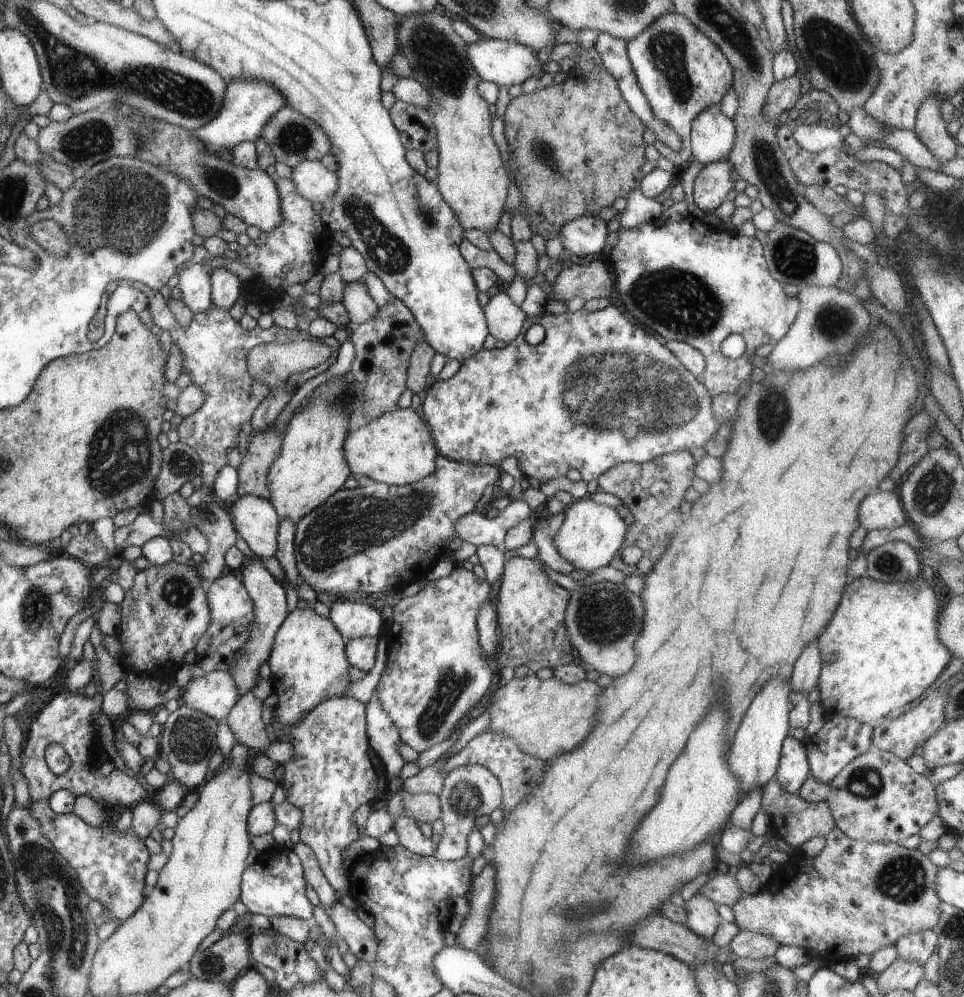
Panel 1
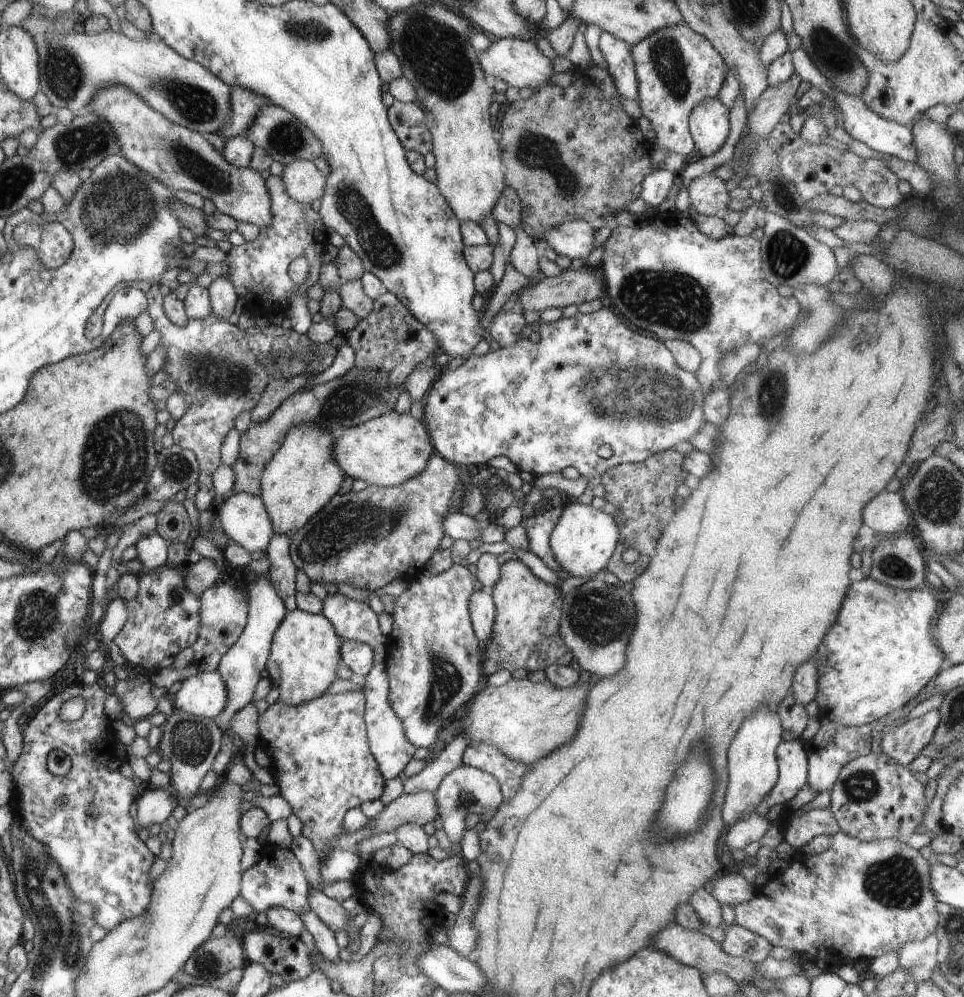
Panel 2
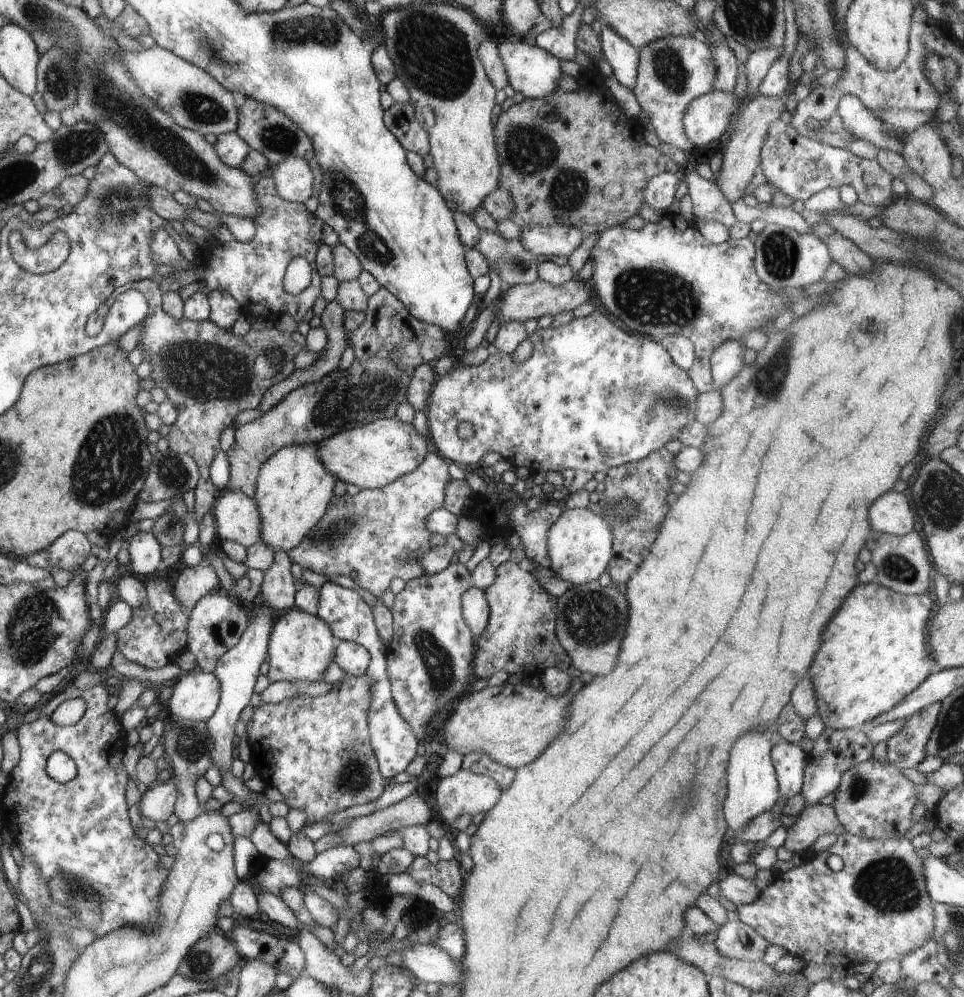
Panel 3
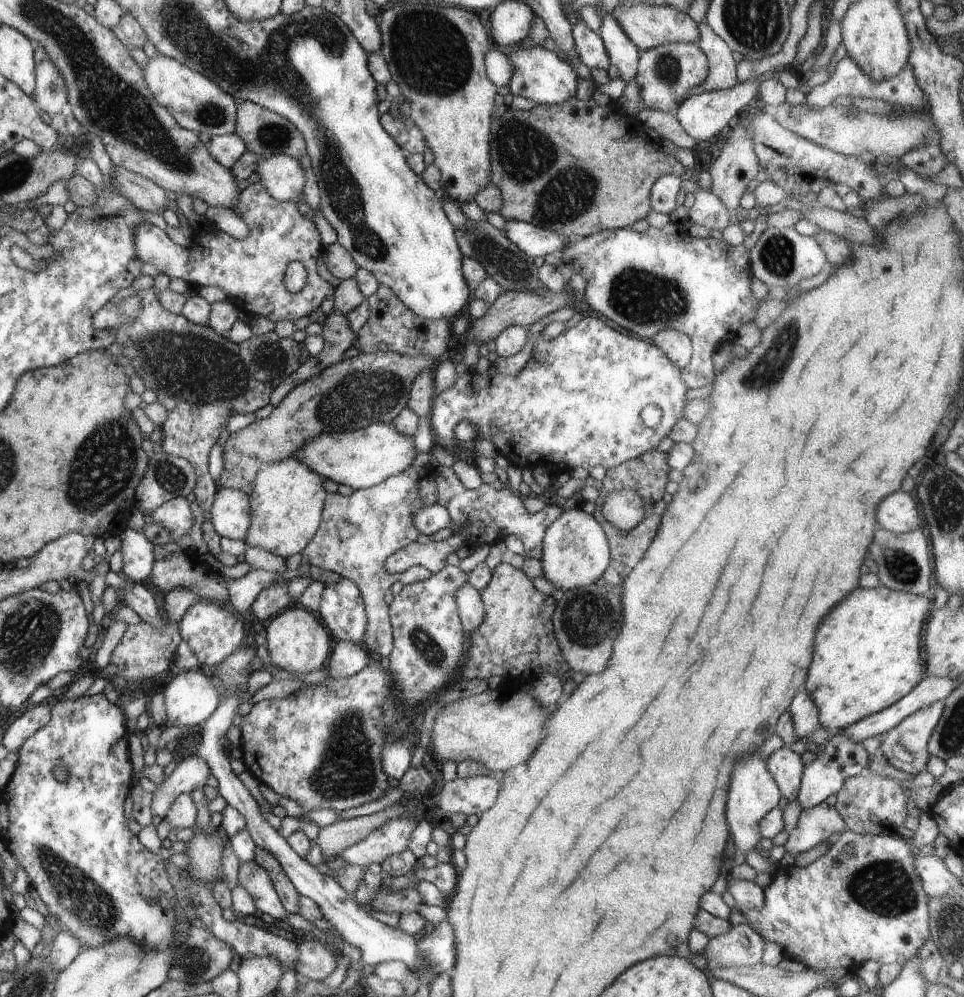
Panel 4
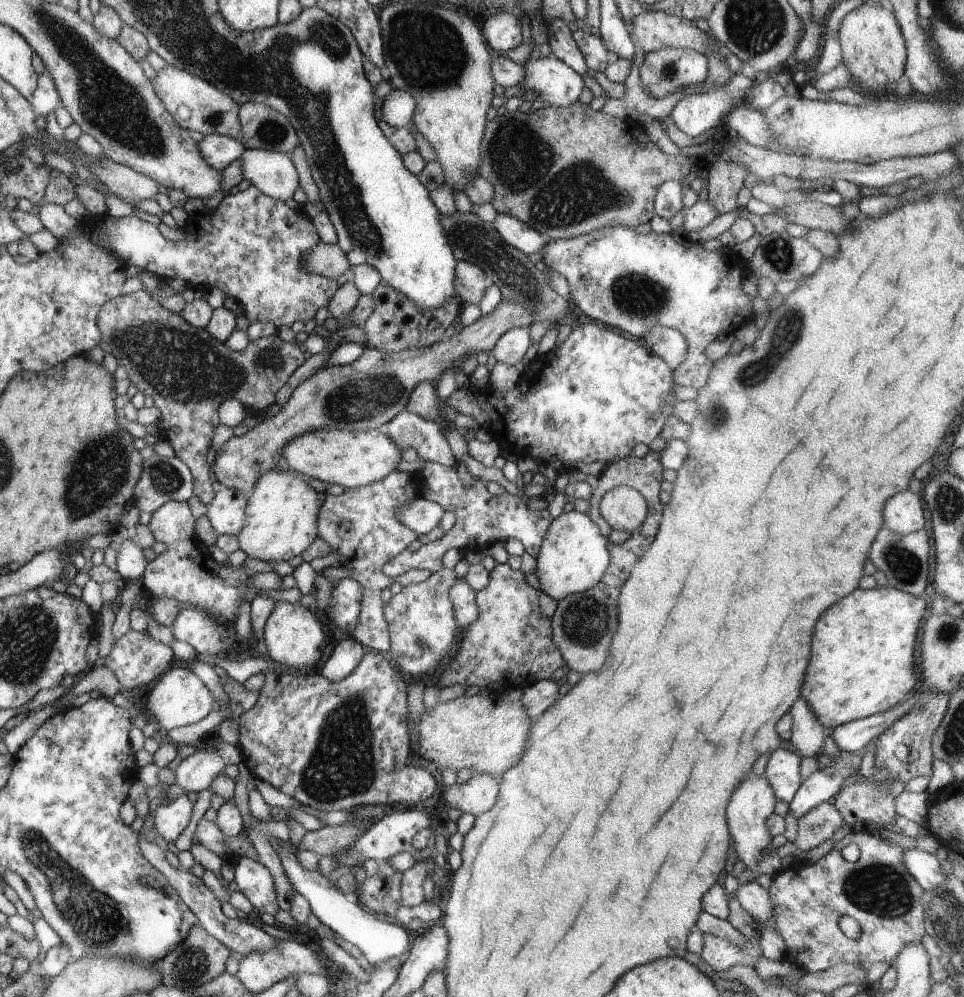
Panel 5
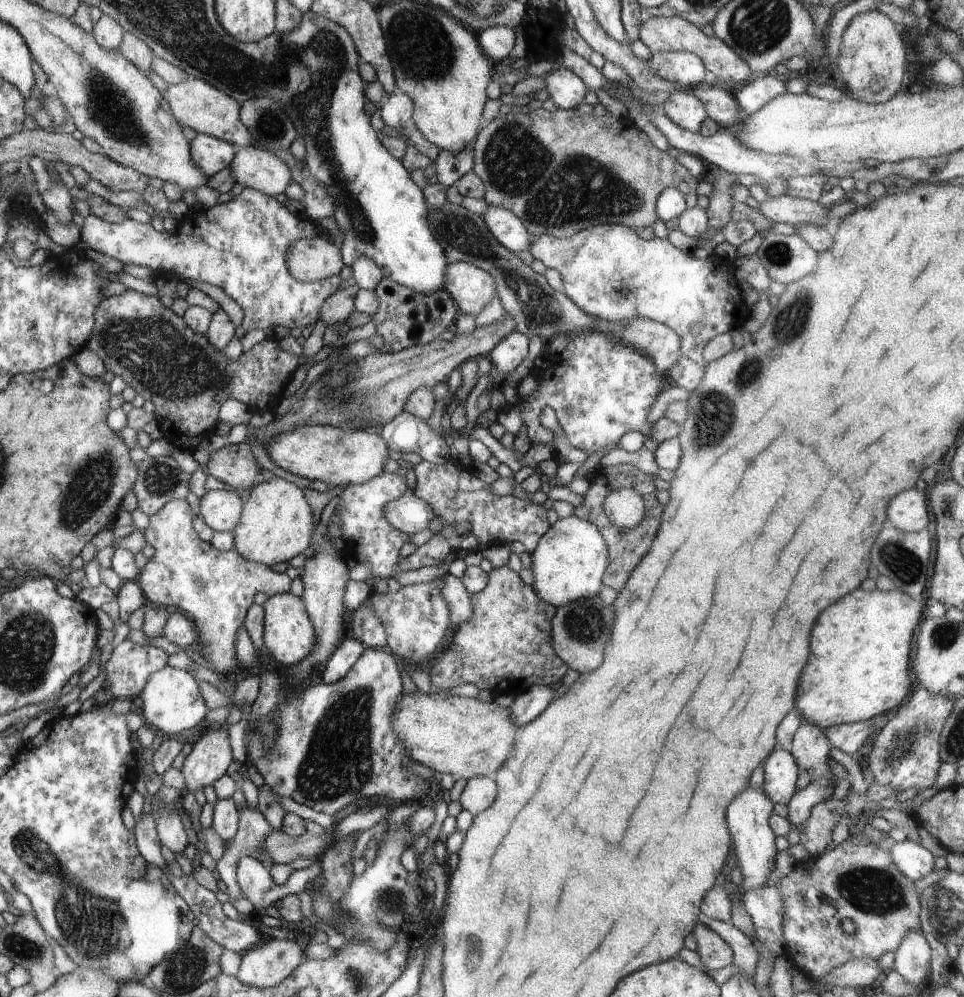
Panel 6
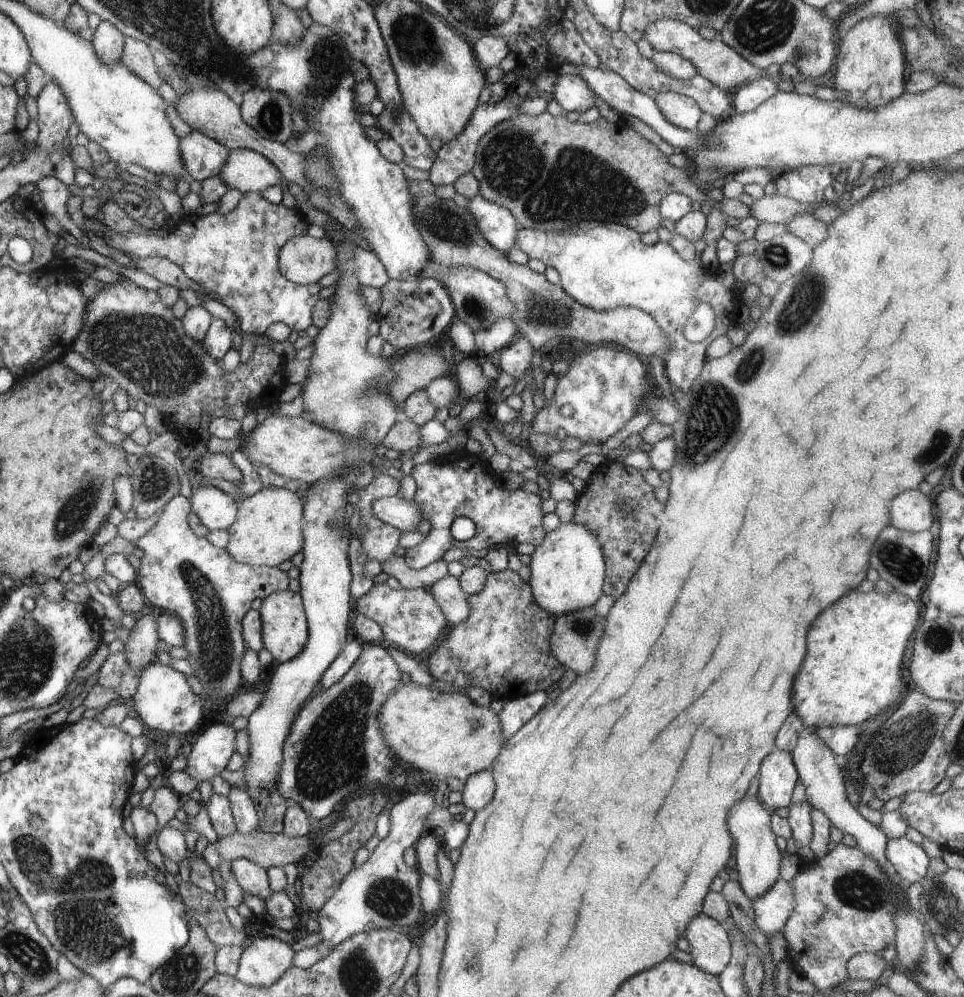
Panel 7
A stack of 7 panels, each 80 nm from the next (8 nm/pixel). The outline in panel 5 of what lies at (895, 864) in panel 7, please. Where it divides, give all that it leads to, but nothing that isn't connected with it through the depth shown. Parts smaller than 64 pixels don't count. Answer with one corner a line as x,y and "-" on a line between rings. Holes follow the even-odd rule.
918,847
904,849
902,860
906,870
924,890
940,886
948,878
942,873
942,865
936,855

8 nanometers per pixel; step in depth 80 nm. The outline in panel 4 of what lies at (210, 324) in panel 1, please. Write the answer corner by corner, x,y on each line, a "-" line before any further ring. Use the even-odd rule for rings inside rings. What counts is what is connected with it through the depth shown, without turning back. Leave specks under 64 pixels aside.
126,287
113,296
92,317
93,325
99,329
107,329
115,332
115,340
124,344
124,356
130,358
129,364
134,367
135,375
142,378
148,390
155,390
157,402
167,411
167,419
161,424
164,431
161,447
164,453
187,460
194,469
196,475
195,494
196,509
202,514
211,510
216,494
220,489
218,481
209,471
209,454
214,440
218,440
222,432
222,424
226,420
226,414
236,411
240,414
256,412
259,408
270,403
272,391
285,378
288,378
303,362
301,359
302,347
293,337
285,339
278,337
276,331
270,331
263,335
252,335
241,344
232,343
227,336
219,335
212,327
200,326
190,322
181,314
175,315
167,311
161,305
156,290
150,287
140,291
-
138,295
141,298
142,308
139,317
127,319
121,312
121,304
128,297

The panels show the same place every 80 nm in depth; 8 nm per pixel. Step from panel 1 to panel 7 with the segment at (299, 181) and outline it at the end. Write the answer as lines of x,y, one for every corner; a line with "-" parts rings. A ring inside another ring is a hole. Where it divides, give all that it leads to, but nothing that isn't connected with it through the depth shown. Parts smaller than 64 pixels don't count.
232,149
228,154
228,162
224,164
219,174
228,189
238,189
244,192
260,193
271,186
278,186
282,179
281,171
265,155
249,149

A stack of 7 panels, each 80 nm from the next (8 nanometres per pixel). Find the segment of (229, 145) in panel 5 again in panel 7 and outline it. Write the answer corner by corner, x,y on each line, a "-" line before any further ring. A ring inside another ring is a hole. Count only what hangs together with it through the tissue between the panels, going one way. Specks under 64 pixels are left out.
196,131
182,138
181,152
188,178
201,183
205,179
219,176
230,154
226,146

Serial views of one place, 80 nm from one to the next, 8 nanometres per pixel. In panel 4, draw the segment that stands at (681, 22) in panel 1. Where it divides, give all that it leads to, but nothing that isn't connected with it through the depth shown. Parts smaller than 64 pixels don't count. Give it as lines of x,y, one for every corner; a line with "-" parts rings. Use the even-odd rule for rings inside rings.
666,43
644,51
637,64
635,81
640,87
647,108
675,114
687,94
709,73
708,58
696,43

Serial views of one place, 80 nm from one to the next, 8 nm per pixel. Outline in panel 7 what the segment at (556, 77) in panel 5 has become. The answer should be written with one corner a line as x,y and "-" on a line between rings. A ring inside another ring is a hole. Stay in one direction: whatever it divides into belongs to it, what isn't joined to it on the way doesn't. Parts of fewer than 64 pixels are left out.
558,74
554,85
554,99
558,101
564,113
583,112
595,106
596,94
590,90
582,78
568,74

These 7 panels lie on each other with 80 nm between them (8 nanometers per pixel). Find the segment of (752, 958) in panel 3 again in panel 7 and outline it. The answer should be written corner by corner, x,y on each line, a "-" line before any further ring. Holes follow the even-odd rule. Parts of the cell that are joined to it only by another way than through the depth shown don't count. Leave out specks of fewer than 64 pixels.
704,912
690,920
684,938
690,944
692,965
704,972
718,976
732,960
732,944
725,928

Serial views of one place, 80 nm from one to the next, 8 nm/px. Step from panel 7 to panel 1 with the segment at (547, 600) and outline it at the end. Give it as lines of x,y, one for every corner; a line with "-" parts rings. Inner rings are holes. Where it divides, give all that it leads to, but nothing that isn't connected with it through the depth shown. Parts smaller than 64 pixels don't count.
588,497
567,505
564,516
562,526
553,538
553,545
574,569
594,572
596,568
608,565
616,553
620,552
627,525
618,516
614,507
598,504

